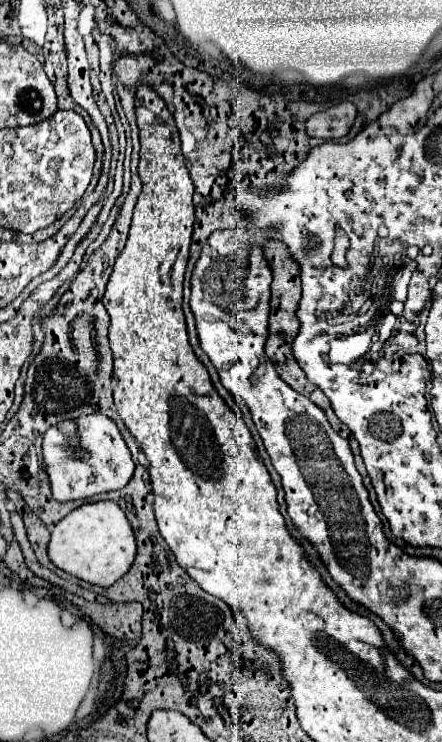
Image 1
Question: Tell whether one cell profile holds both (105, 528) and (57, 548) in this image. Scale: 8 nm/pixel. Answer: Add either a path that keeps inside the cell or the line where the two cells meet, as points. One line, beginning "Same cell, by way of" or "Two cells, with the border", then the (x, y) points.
Same cell, by way of (81, 542)

